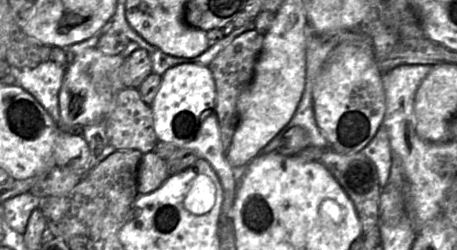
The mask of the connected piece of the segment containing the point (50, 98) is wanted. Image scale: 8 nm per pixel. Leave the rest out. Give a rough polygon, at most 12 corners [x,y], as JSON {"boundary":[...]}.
{"boundary":[[48,60],[21,68],[16,83],[56,124],[65,68]]}

